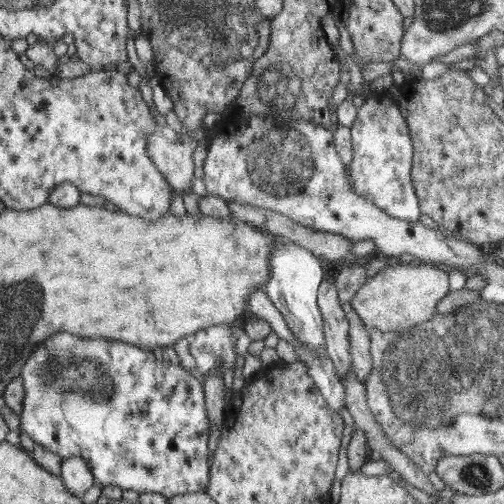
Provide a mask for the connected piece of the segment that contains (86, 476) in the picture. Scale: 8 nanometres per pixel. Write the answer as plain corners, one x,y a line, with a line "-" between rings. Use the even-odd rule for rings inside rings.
81,456
68,457
61,461
61,474
67,490
82,497
84,493
94,486
95,478
92,474
90,466

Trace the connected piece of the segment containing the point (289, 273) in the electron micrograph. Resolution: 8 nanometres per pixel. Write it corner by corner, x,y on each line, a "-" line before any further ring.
276,236
274,240
274,250
270,254
270,280
264,287
266,295
270,298
274,308
282,314
282,317
287,322
288,328
296,335
297,341
309,353
317,353
320,349
326,351
322,313
318,309
317,298
318,289
322,280
324,280
325,265
320,263
310,251
298,244
287,241
283,237

